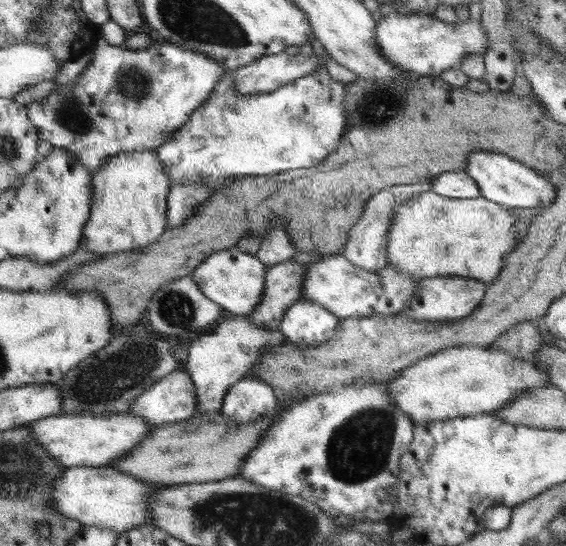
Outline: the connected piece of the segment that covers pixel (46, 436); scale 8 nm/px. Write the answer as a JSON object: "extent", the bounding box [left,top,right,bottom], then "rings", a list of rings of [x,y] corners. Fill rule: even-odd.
{"extent":[27,412,156,467],"rings":[[[120,412],[102,415],[61,413],[34,421],[27,427],[32,432],[34,440],[47,451],[47,454],[64,463],[64,466],[103,467],[110,466],[139,447],[148,437],[150,429],[156,426],[148,425],[148,420],[142,419],[142,416]]]}

